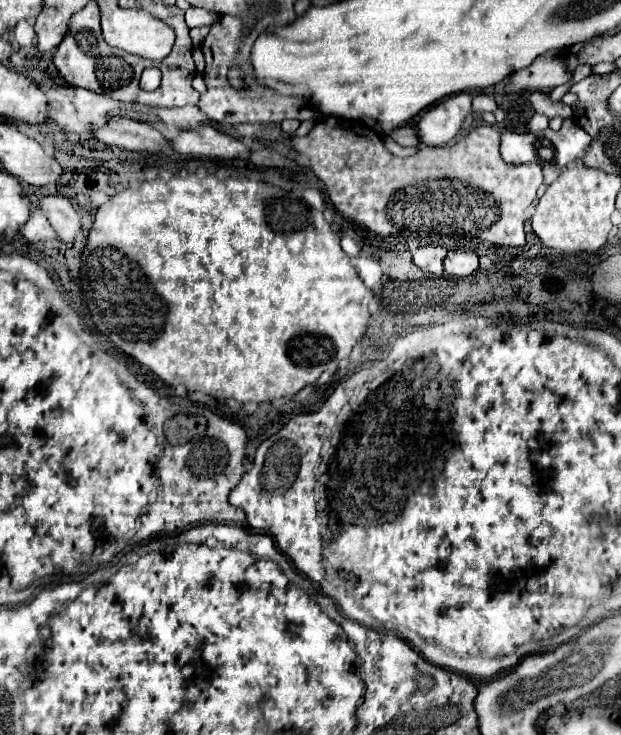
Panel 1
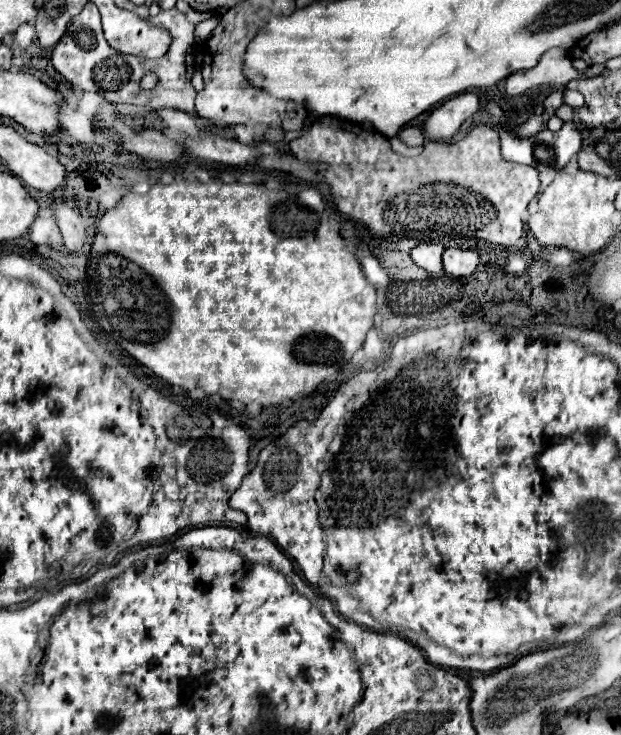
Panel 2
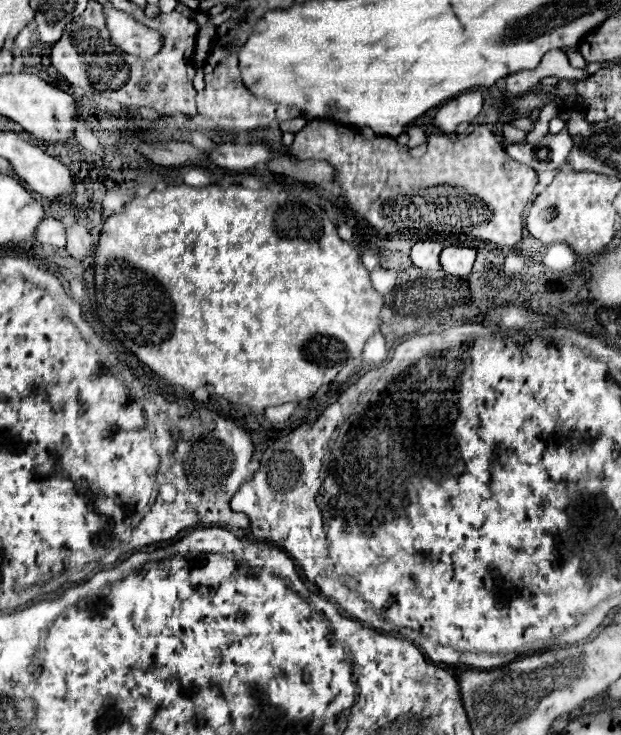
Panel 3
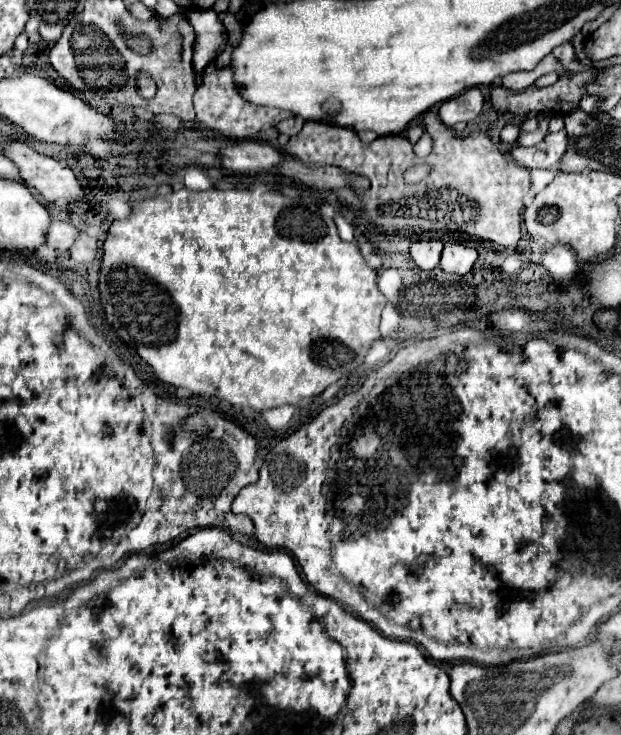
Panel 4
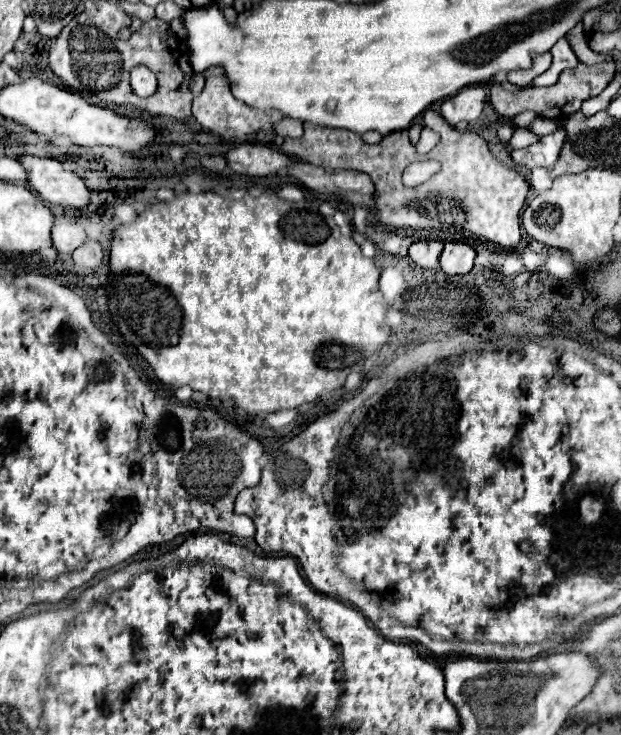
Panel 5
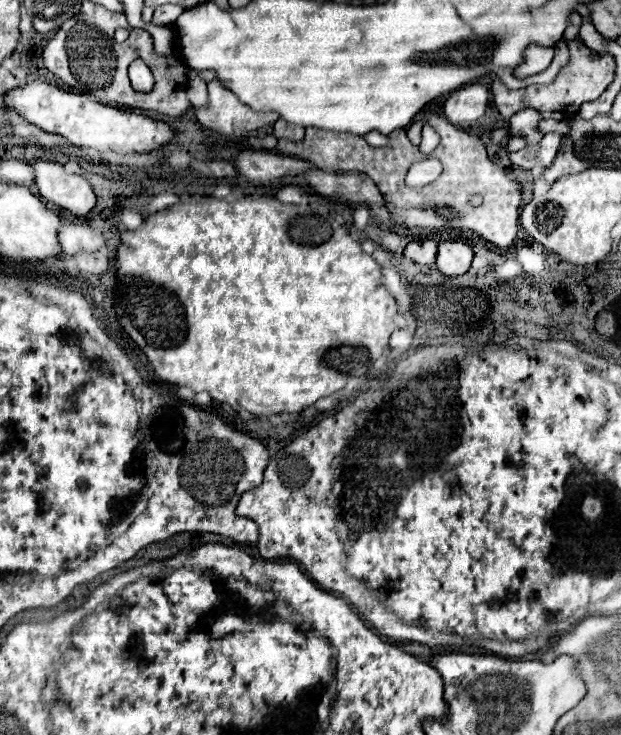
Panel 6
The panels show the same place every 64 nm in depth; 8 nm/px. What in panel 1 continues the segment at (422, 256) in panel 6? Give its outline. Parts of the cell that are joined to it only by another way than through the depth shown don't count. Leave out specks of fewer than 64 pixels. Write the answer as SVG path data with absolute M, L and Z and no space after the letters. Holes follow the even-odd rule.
M424 246L414 252L414 264L420 266L426 272L442 274L442 260L446 256L446 250L440 246Z

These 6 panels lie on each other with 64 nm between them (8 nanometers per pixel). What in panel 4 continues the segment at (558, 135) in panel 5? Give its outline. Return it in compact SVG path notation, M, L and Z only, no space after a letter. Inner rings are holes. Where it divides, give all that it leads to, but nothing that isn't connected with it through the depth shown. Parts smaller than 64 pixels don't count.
M566 130L548 134L540 144L530 148L512 148L512 158L526 168L556 168L562 154L566 152L568 138Z

